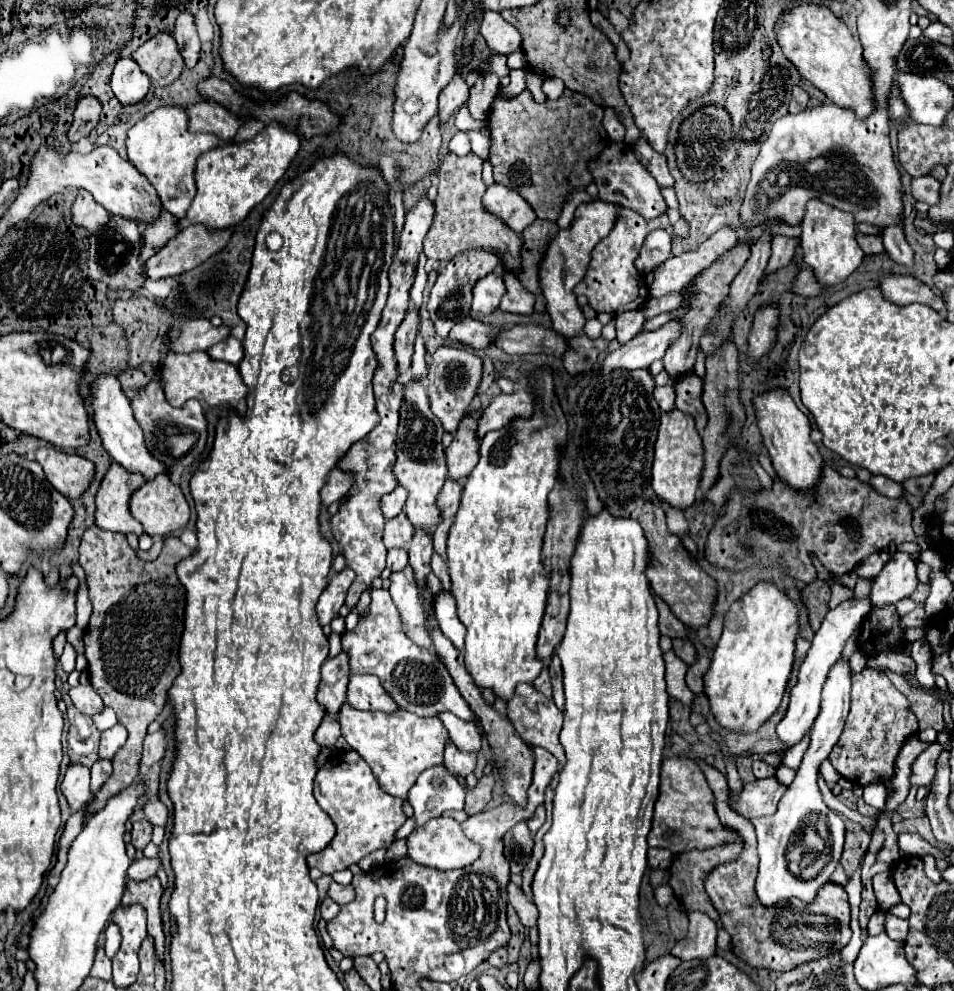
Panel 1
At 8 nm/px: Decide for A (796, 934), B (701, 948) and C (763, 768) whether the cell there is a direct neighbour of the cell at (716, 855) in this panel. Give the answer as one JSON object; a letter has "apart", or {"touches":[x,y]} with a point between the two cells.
{"A":{"touches":[707,876]},"B":{"touches":[704,913]},"C":"apart"}

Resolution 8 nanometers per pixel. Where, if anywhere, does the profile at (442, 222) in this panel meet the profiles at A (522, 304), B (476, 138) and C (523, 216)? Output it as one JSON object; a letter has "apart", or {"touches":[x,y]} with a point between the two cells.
{"A":{"touches":[510,271]},"B":{"touches":[477,155]},"C":{"touches":[497,216]}}

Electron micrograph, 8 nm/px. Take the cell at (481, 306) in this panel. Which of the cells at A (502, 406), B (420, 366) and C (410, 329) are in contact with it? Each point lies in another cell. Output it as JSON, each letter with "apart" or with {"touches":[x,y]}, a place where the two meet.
{"A":"apart","B":"apart","C":"apart"}

